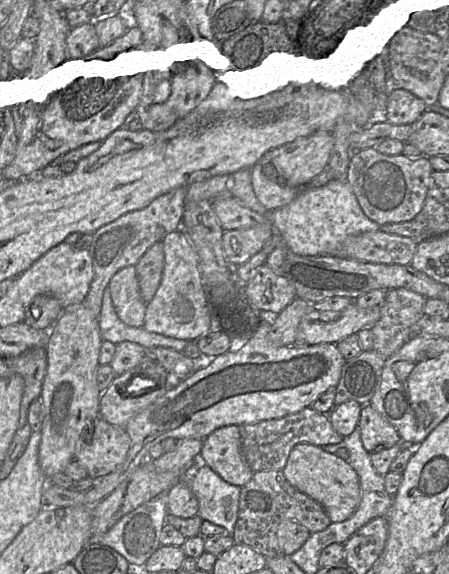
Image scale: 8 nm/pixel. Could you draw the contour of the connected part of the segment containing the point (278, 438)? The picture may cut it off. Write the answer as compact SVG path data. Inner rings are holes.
M312 407L279 419L240 425L239 430L242 454L253 472L282 471L292 449L297 444L310 443L324 447L329 444L341 443L344 438L333 428L329 415L317 412Z

